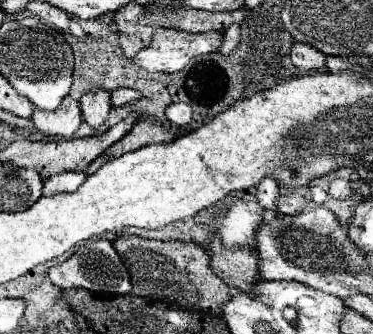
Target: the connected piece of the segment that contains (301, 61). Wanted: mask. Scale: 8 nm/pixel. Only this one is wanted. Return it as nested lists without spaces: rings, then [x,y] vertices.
[[[298,42],[290,50],[290,58],[296,68],[306,70],[306,72],[322,72],[326,66],[326,56],[322,52]]]

